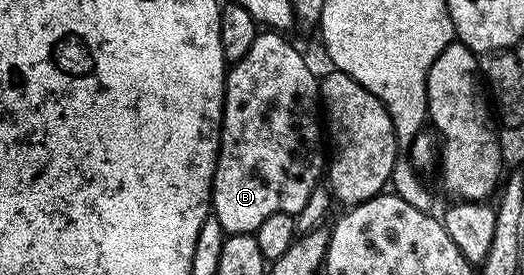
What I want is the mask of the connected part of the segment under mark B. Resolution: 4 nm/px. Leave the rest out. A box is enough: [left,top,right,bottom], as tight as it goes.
[211,31,325,235]

